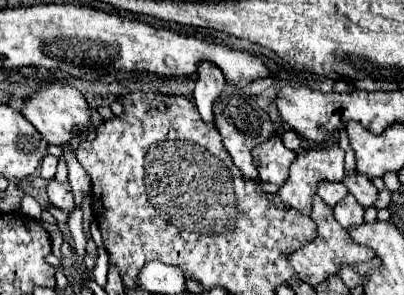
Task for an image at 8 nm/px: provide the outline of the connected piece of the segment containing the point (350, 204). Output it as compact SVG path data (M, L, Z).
M348 194L342 204L334 206L334 216L346 230L364 224L364 208L358 204L358 200L354 200L352 194Z

